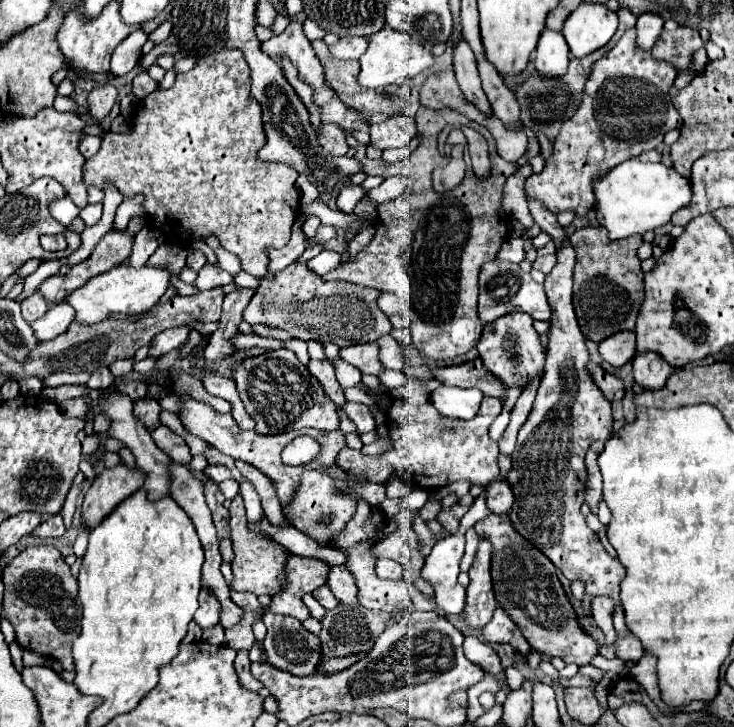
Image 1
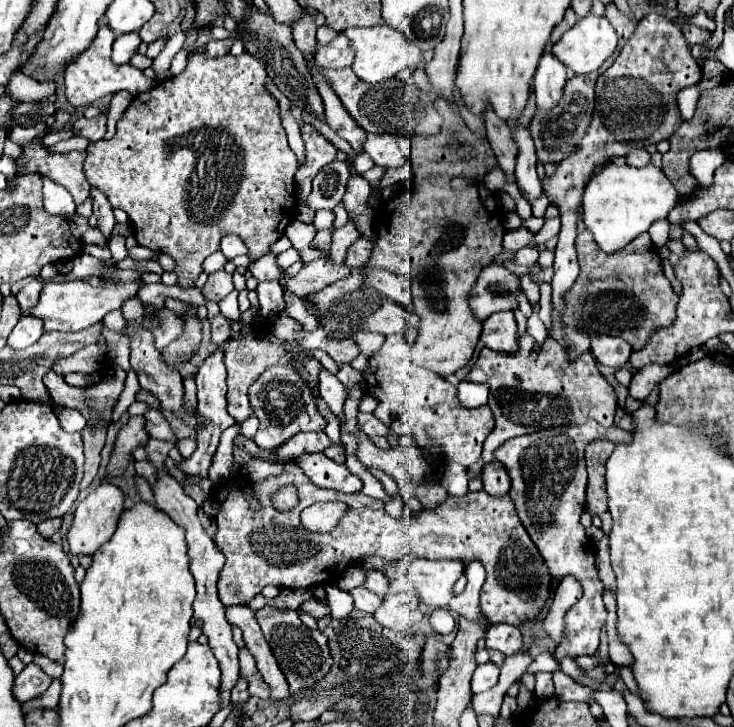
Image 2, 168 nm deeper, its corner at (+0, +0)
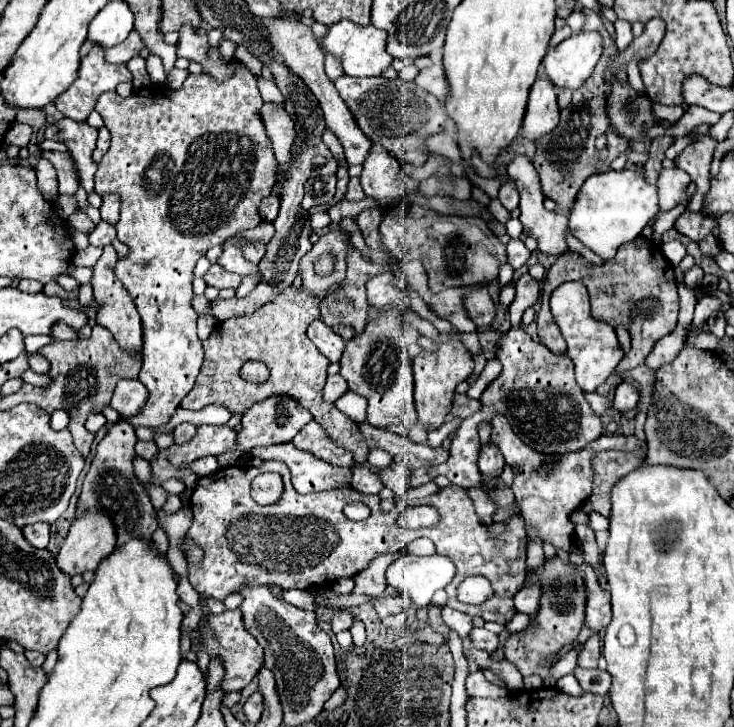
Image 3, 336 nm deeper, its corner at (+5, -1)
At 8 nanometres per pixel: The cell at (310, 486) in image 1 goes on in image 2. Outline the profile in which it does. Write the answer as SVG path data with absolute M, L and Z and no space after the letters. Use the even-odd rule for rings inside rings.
M287 464L279 478L267 478L267 480L255 484L245 484L243 480L225 482L217 492L217 500L221 502L221 510L215 516L215 522L217 522L215 542L227 558L227 562L223 566L223 572L219 574L219 584L217 586L219 586L219 600L225 606L247 604L251 598L255 598L269 584L277 586L277 588L309 588L313 584L335 582L335 580L339 580L341 572L347 566L355 564L365 554L383 556L387 560L401 560L407 554L415 554L419 558L429 558L429 560L461 558L463 562L467 562L467 558L479 558L483 562L485 570L487 570L487 578L485 578L485 584L481 588L483 614L489 618L489 622L505 622L505 624L511 624L519 630L531 628L535 624L537 614L545 606L545 600L549 600L549 596L551 596L551 580L553 578L549 574L549 568L545 566L545 560L541 558L539 550L533 546L529 534L525 532L523 524L519 522L519 518L515 514L515 506L513 506L509 496L507 498L491 498L485 490L467 492L461 498L449 496L447 502L441 504L439 508L413 512L407 520L399 522L399 520L391 518L385 512L381 500L369 498L363 492L359 492L359 494L341 494L337 490L319 488L303 474L303 470L299 466ZM281 486L295 486L297 496L299 496L297 506L287 510L287 512L281 512L272 505L272 496L277 490L281 490ZM243 492L255 494L261 500L263 508L259 512L251 512L249 504L245 502ZM333 500L345 502L349 506L349 512L341 518L339 526L329 534L305 532L301 528L301 522L299 522L299 514L303 512L303 508L307 508L315 502L333 502Z

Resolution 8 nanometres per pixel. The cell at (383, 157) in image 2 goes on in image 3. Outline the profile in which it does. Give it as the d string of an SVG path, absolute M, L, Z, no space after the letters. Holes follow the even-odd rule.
M374 147L362 167L360 187L364 189L366 197L372 197L384 211L401 203L405 186L398 177L400 163L394 159L394 155L386 155L382 147Z

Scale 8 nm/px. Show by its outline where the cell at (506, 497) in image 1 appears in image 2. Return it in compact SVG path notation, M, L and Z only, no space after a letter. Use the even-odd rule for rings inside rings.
M493 460L491 464L483 466L481 472L483 478L483 490L491 496L507 496L509 488L511 488L511 480L507 476L507 472L503 470L503 464Z

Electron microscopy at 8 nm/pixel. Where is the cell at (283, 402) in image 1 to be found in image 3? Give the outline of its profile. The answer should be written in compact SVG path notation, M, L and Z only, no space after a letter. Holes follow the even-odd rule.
M270 397L262 403L254 403L242 417L242 429L236 431L236 445L232 451L226 451L220 459L224 463L232 461L232 459L240 459L244 455L248 455L252 449L256 447L268 447L268 445L278 445L278 443L290 443L294 439L294 435L312 421L312 415L298 405L294 399L290 397Z

